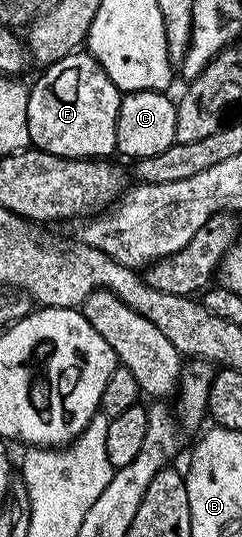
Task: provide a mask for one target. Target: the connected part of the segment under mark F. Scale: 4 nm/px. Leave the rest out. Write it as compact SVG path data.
M75 52L56 60L41 71L42 75L29 87L28 136L30 146L61 158L109 159L117 151L116 116L120 112L123 91L112 84L104 68L89 52Z

